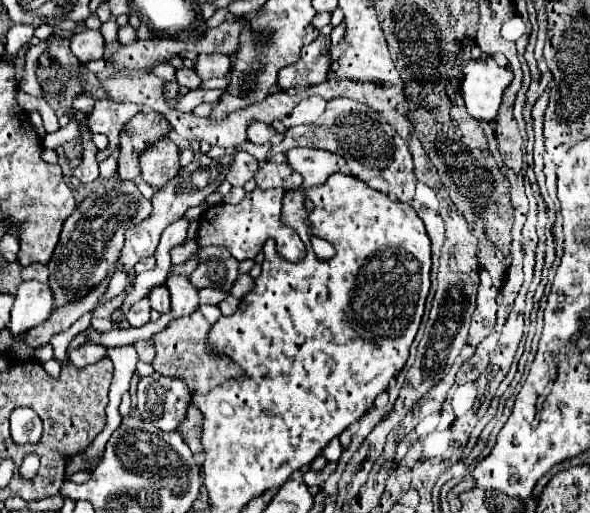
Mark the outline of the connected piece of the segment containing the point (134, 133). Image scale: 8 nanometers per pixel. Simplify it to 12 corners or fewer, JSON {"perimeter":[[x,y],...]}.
{"perimeter":[[137,113],[119,133],[117,177],[133,181],[139,153],[167,137],[167,119]]}

